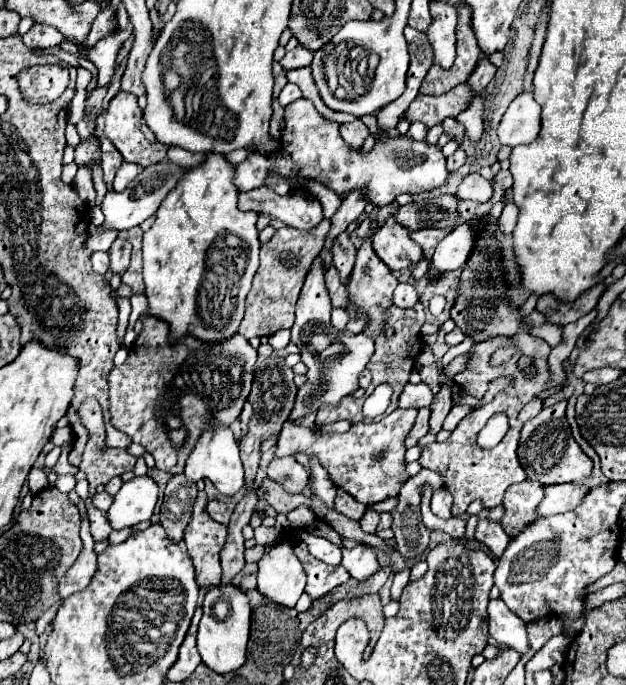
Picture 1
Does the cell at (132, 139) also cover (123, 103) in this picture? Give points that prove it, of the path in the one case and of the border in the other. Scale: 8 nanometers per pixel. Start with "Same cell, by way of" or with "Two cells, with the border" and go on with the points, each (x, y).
Same cell, by way of (122, 125)

